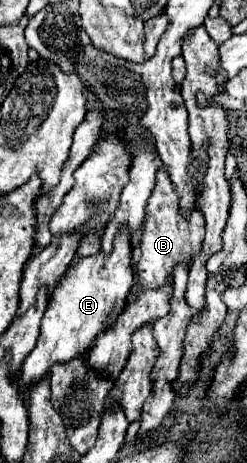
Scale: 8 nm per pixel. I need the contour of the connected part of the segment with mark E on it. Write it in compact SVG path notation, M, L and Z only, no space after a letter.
M126 225L120 227L114 249L110 253L96 253L90 257L80 257L72 261L62 283L54 289L52 299L42 317L42 329L34 351L26 357L20 373L20 381L24 387L48 375L54 363L66 363L82 353L86 353L96 337L106 331L106 327L118 317L118 313L126 305L126 297L134 285L134 269L132 269L132 245L130 245L130 231Z

